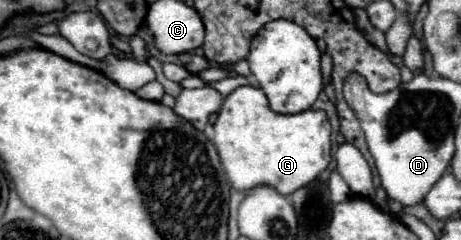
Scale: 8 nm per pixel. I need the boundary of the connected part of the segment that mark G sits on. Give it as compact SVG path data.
M241 86L235 92L231 92L217 116L215 122L215 146L221 158L221 164L227 172L227 178L235 190L247 192L257 186L271 186L279 194L289 196L295 190L311 184L327 166L329 166L329 142L331 144L331 126L327 114L323 110L303 110L299 114L277 114L269 108L269 100L261 88L253 86Z

